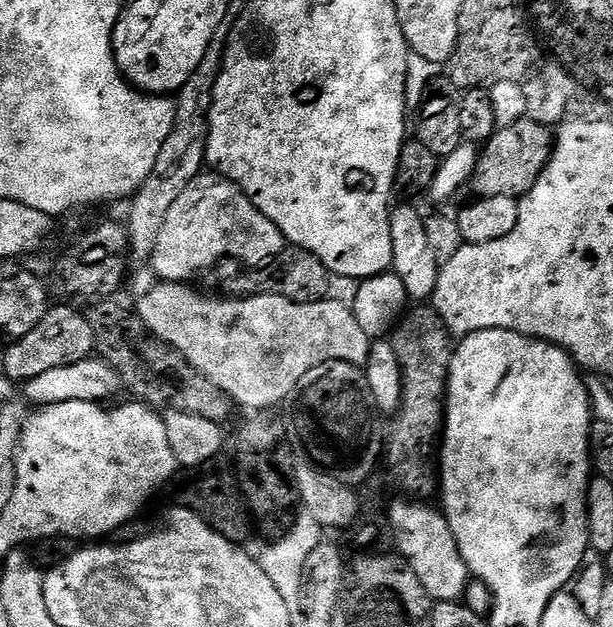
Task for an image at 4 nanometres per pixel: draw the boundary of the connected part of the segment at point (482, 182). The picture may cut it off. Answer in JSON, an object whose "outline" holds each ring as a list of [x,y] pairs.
{"outline":[[[523,119],[512,123],[512,127],[497,129],[481,146],[478,154],[478,166],[474,169],[474,176],[468,182],[468,189],[474,192],[475,198],[495,197],[496,195],[508,195],[515,199],[521,199],[536,183],[536,179],[544,171],[544,167],[550,163],[550,155],[556,148],[555,134],[545,124]]]}

